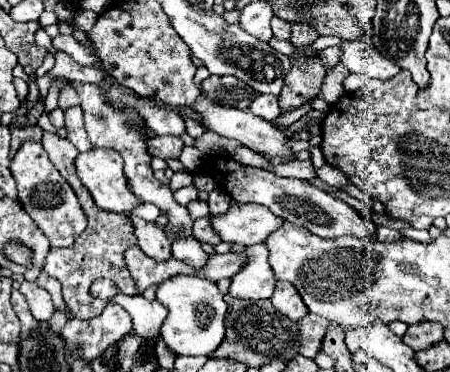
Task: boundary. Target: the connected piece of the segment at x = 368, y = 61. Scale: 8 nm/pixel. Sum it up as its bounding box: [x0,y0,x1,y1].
[341,41,399,79]

